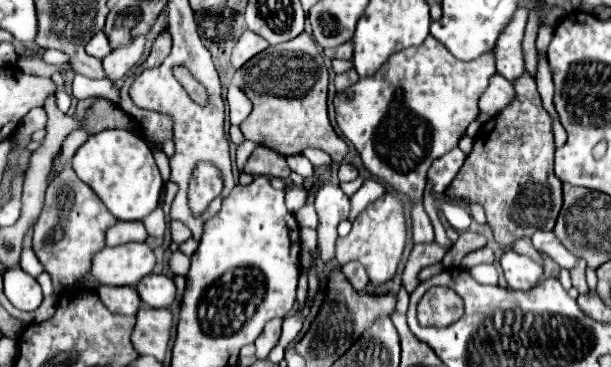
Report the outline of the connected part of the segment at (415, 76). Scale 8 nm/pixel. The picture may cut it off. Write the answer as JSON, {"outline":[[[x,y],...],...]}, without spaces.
{"outline":[[[428,36],[420,46],[392,54],[370,78],[360,78],[348,94],[336,96],[336,122],[354,144],[364,166],[380,182],[412,198],[412,242],[432,242],[434,230],[422,204],[430,164],[454,150],[478,114],[478,98],[496,74],[494,54],[460,62],[444,44]]]}

